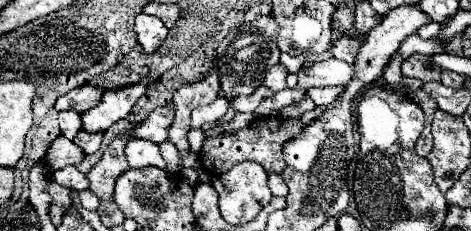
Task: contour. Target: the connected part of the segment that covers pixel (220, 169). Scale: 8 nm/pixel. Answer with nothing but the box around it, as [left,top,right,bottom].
[200,117,302,177]

